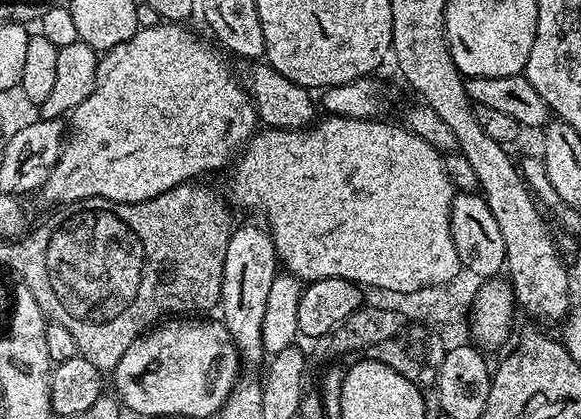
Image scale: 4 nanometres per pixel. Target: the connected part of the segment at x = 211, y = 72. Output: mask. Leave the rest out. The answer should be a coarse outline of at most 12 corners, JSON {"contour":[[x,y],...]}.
{"contour":[[178,23],[99,56],[40,196],[135,205],[259,128]]}

